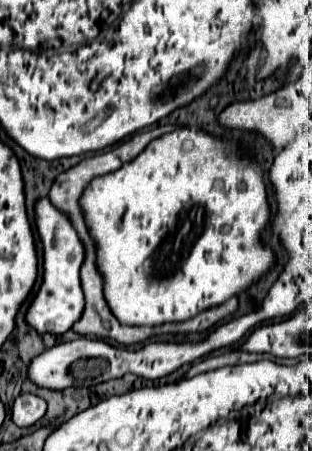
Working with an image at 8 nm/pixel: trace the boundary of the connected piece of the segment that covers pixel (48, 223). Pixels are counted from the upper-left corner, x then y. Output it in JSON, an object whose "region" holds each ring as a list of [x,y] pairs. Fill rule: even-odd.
{"region":[[[47,197],[39,199],[35,205],[35,223],[43,241],[43,283],[27,311],[27,319],[29,325],[33,325],[33,329],[37,329],[39,333],[61,335],[81,319],[85,309],[85,297],[79,277],[79,269],[85,259],[85,247],[71,219],[63,211],[59,211]]]}

